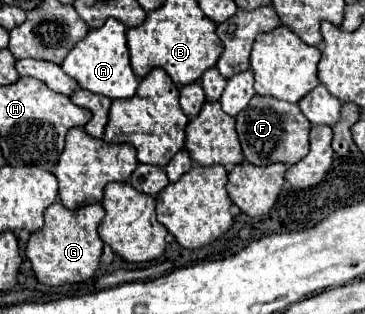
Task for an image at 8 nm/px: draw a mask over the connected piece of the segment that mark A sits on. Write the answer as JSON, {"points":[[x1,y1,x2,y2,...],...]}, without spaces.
{"points":[[108,18,102,28,90,30,72,52,62,62,62,70,72,76,80,88,90,90,94,94,108,96,112,100,132,98,138,86,138,76,132,72,128,46,126,46,126,28,116,18]]}

